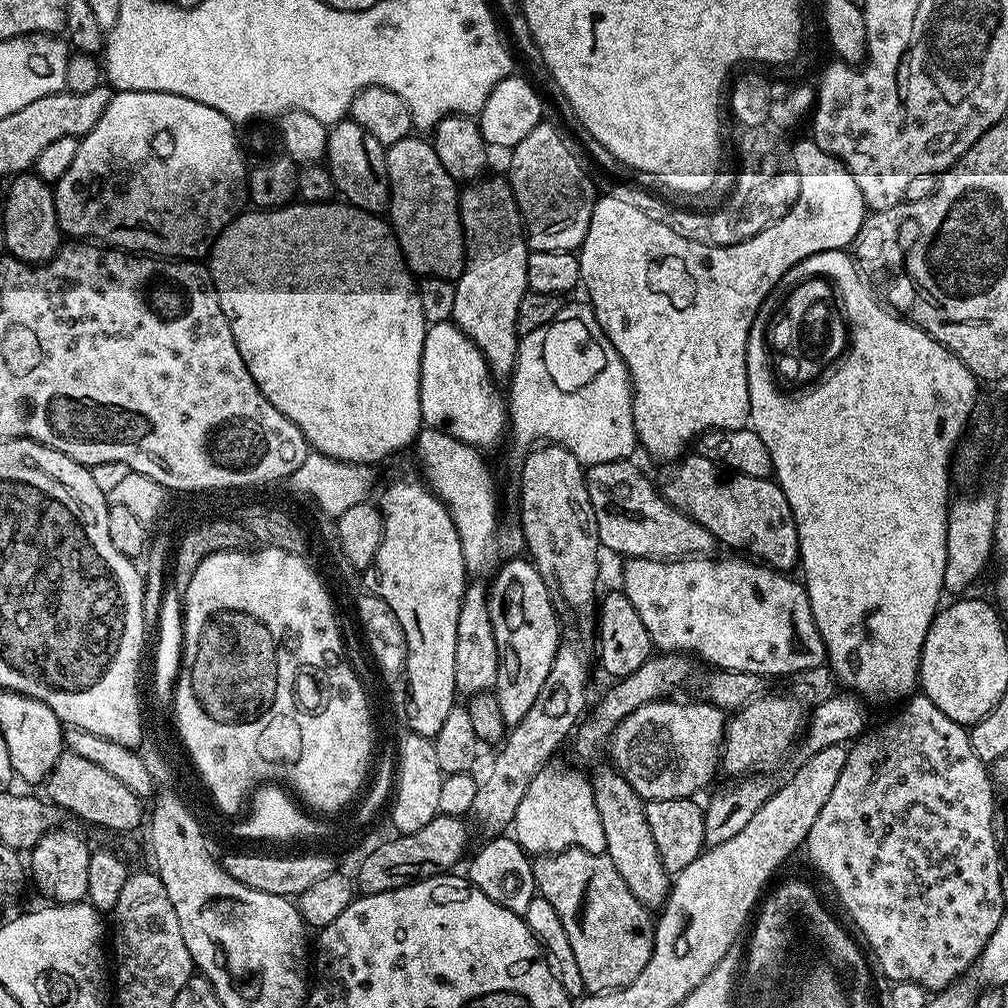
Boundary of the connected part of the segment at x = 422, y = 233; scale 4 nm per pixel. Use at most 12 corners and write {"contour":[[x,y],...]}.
{"contour":[[420,134],[386,148],[390,227],[417,277],[464,269],[460,192]]}

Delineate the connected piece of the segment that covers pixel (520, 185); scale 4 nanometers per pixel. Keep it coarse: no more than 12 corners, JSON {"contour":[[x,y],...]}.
{"contour":[[541,126],[511,149],[531,251],[576,252],[596,205],[564,136]]}

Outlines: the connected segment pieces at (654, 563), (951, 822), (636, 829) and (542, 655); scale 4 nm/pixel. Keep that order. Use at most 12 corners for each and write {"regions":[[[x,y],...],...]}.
{"regions":[[[629,559],[661,653],[763,678],[825,663],[799,579]],[[913,694],[806,849],[889,981],[1006,914],[989,765]],[[615,767],[590,776],[604,852],[649,910],[670,876],[646,801]],[[531,559],[490,584],[495,694],[526,718],[562,643],[554,597]]]}

